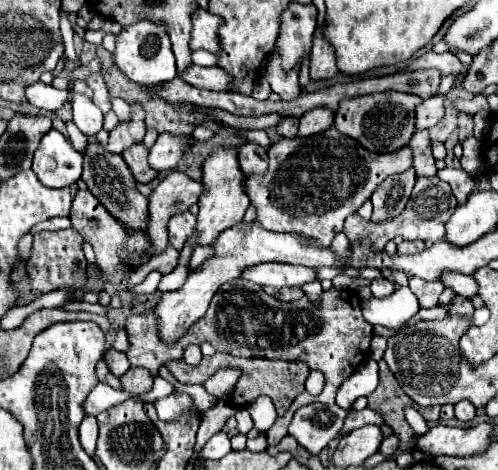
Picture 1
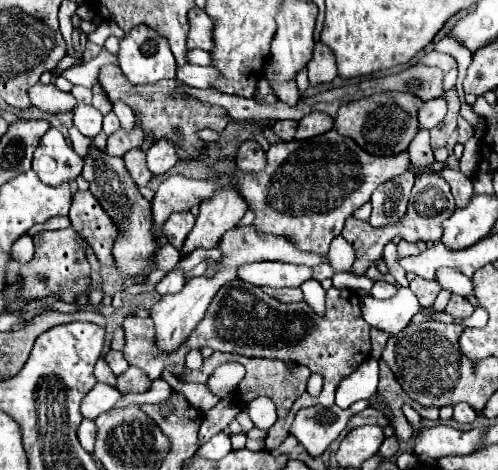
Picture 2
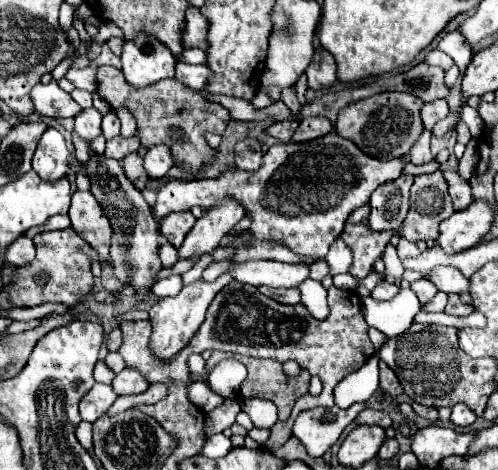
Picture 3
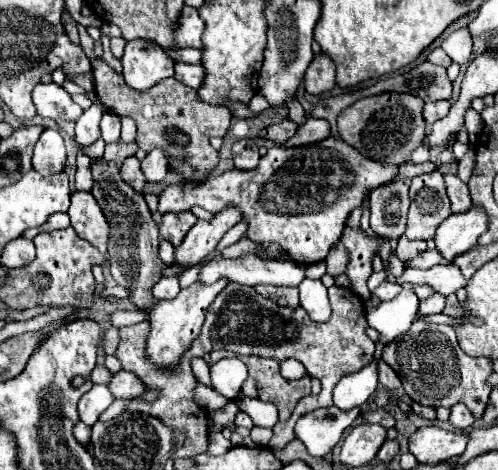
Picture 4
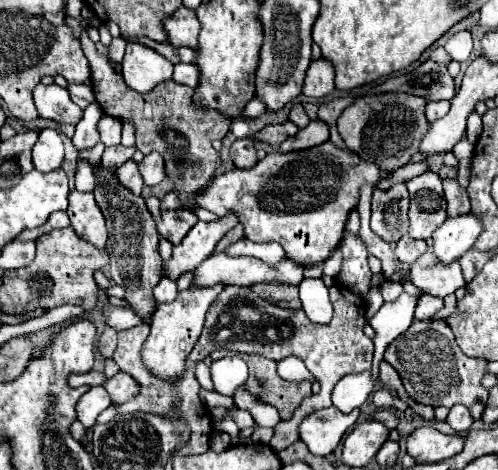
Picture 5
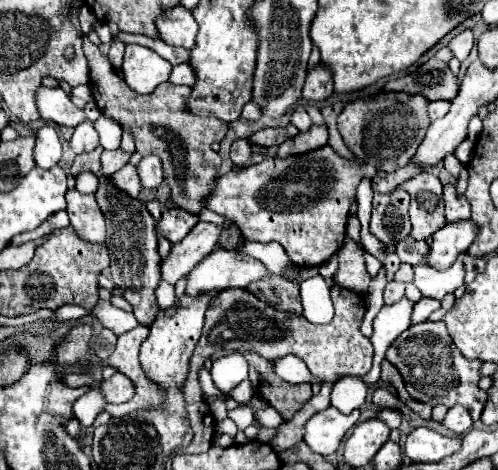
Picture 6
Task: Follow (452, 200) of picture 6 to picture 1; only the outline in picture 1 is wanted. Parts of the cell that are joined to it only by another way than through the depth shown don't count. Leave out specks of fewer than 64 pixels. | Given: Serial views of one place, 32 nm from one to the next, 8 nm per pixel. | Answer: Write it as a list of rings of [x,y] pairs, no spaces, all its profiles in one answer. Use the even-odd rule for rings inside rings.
[[[444,168],[438,172],[438,176],[452,186],[452,194],[456,196],[458,204],[464,204],[468,200],[468,196],[474,192],[474,178],[468,176],[464,170]]]

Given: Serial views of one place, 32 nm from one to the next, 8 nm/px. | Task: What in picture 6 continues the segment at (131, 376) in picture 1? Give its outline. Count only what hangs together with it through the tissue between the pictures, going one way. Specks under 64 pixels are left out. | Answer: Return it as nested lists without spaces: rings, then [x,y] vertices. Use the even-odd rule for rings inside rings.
[[[116,372],[110,380],[102,380],[100,382],[100,392],[104,394],[106,402],[122,404],[122,402],[126,402],[128,398],[134,396],[134,386],[126,376]]]

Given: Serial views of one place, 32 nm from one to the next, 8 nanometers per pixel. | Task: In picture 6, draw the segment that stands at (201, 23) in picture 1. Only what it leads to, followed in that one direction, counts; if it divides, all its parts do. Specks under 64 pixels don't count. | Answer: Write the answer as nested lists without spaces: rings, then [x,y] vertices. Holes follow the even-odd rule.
[[[176,6],[176,8],[172,8],[172,12],[164,12],[164,16],[160,16],[160,20],[156,20],[156,26],[160,30],[162,42],[166,42],[170,46],[182,46],[186,50],[194,48],[198,24],[192,18],[190,10]]]

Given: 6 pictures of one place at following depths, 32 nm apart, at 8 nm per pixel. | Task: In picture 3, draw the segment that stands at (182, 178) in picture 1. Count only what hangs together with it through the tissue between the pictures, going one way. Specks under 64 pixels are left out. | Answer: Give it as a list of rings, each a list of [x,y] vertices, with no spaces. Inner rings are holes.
[[[330,132],[324,138],[304,144],[274,144],[264,156],[264,164],[256,172],[240,172],[238,168],[210,180],[168,180],[158,190],[154,214],[158,218],[170,212],[184,212],[192,206],[212,208],[216,200],[232,196],[244,204],[252,218],[250,232],[260,240],[280,240],[294,248],[298,256],[316,256],[322,260],[330,244],[342,234],[346,218],[352,210],[364,206],[376,186],[396,180],[406,160],[376,160],[366,156],[342,136]]]

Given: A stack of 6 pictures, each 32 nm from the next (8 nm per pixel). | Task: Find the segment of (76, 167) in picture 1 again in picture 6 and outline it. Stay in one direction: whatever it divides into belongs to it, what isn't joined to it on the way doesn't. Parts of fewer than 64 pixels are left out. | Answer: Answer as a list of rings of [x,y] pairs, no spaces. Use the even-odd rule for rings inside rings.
[[[42,126],[40,130],[36,130],[36,164],[38,168],[52,168],[58,164],[60,156],[62,156],[62,144],[58,140],[58,134],[52,126]]]

